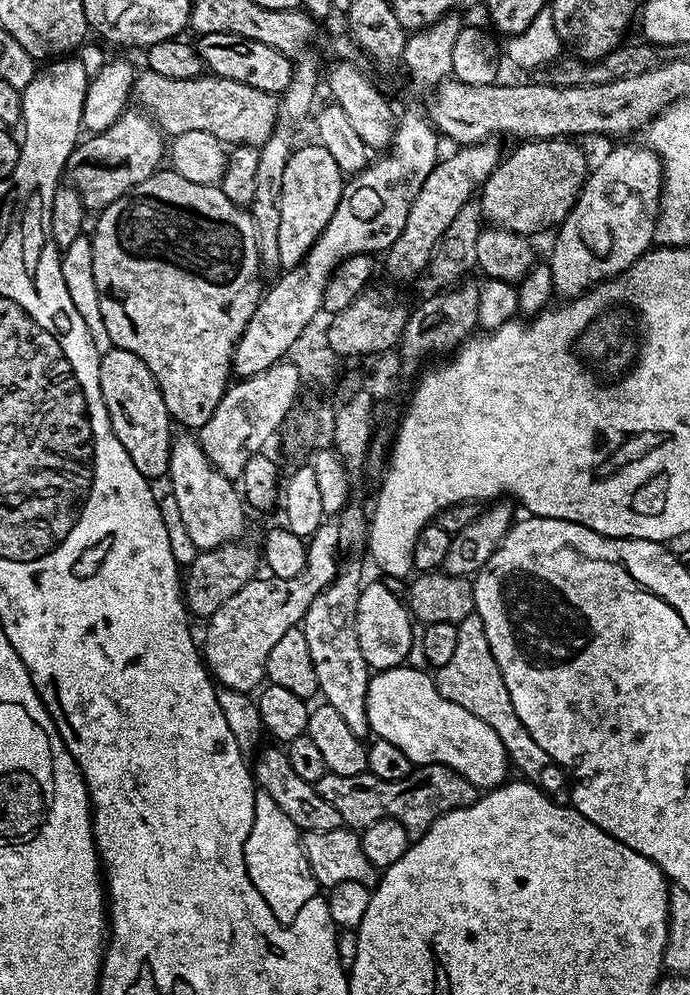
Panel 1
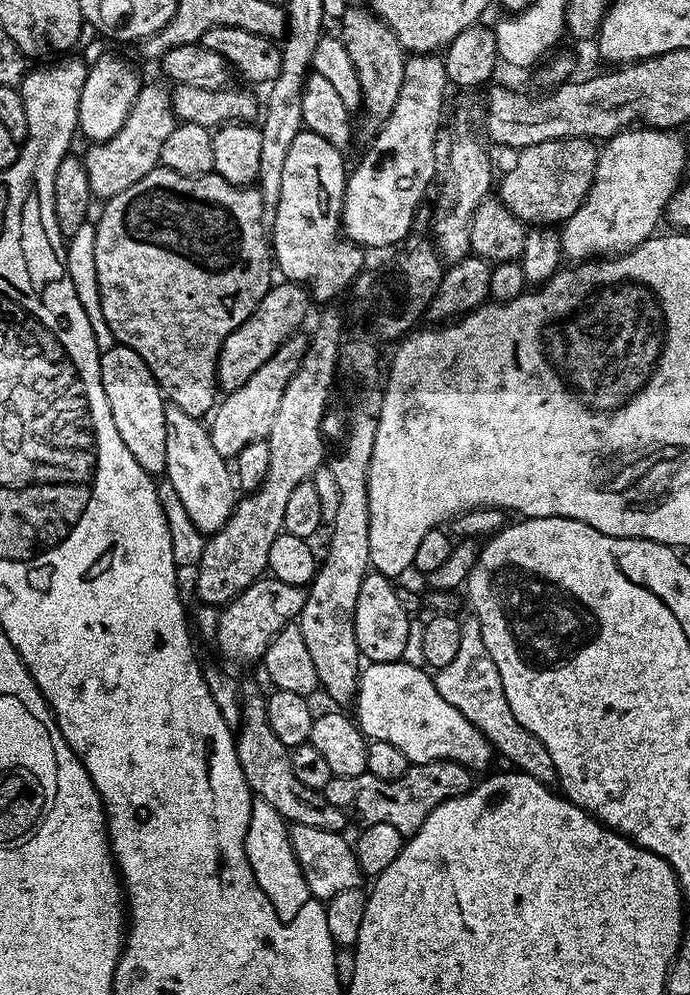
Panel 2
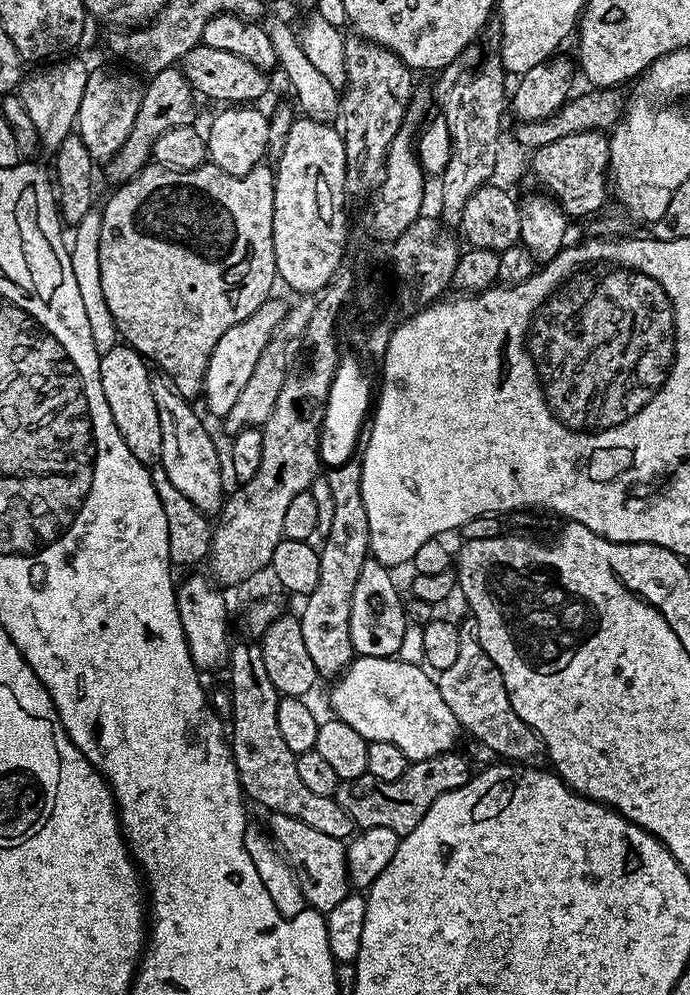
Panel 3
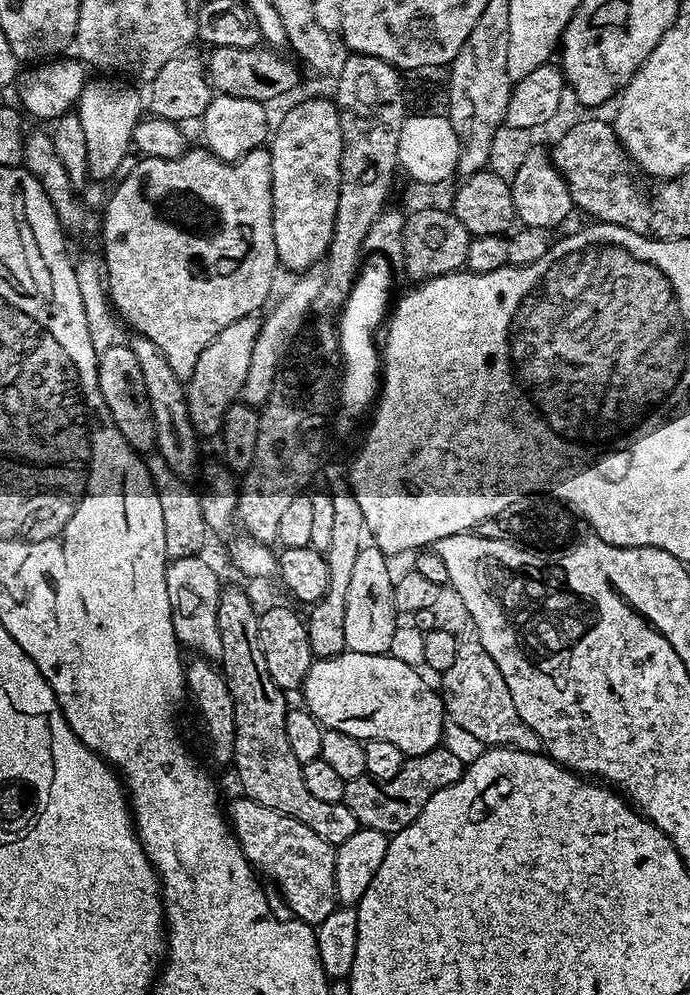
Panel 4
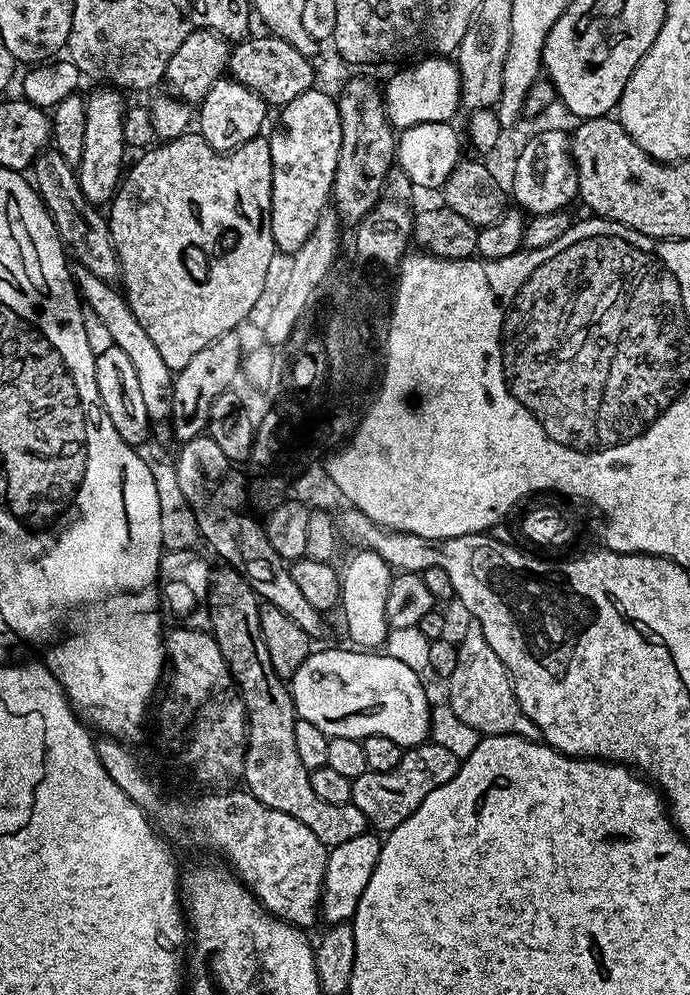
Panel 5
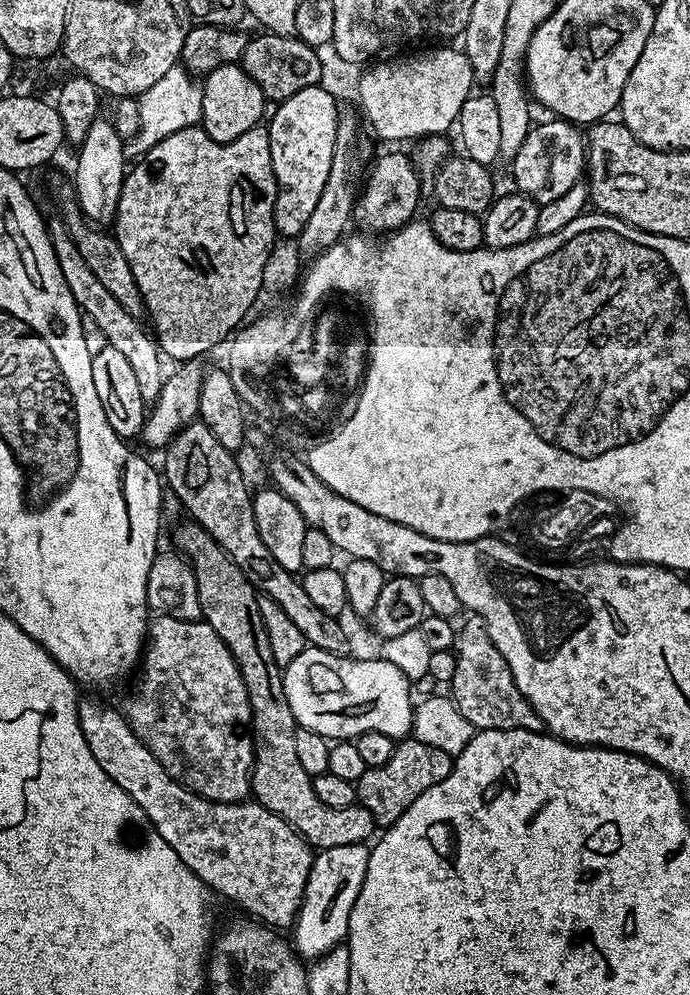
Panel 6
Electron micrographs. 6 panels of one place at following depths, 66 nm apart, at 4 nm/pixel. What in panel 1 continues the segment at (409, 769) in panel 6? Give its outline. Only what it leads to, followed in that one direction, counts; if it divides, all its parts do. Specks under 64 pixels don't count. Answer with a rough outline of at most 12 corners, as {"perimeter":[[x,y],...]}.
{"perimeter":[[438,764],[398,782],[328,771],[315,786],[353,830],[388,808],[409,841],[478,789]]}

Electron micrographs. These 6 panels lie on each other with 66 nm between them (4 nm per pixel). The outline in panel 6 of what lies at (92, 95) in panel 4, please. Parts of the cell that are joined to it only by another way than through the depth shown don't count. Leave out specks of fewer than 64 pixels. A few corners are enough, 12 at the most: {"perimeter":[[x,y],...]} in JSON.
{"perimeter":[[97,118],[77,149],[76,200],[115,221],[128,166],[123,139]]}

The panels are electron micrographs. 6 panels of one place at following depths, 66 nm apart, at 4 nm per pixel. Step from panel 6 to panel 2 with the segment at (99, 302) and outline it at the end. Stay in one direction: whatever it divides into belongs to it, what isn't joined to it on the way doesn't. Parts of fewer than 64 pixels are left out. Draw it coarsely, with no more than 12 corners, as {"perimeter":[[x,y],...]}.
{"perimeter":[[168,404],[166,479],[191,522],[236,508],[229,461],[197,417]]}

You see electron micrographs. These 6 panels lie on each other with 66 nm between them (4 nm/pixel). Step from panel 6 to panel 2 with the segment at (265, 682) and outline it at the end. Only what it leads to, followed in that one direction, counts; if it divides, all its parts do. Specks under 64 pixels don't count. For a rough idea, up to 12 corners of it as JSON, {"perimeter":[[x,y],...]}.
{"perimeter":[[263,695],[243,697],[236,753],[253,797],[289,825],[348,817],[290,767]]}

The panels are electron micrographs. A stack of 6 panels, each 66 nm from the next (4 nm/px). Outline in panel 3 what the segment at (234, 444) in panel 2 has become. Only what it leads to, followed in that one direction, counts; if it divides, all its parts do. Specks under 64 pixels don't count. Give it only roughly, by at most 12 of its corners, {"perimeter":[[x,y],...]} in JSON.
{"perimeter":[[289,307],[223,417],[228,434],[262,426],[302,352],[310,308]]}

